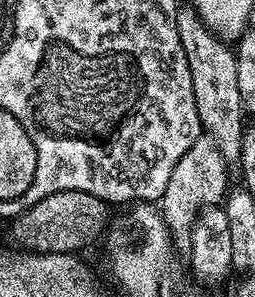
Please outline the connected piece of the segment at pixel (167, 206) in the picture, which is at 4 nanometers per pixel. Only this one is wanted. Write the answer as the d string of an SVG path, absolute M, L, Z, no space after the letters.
M204 134L198 136L191 150L183 154L183 158L179 158L175 170L171 170L167 190L163 190L159 201L161 217L178 241L188 241L190 229L201 209L222 203L227 192L225 186L229 182L229 172L231 172L230 165L226 164L223 154L219 154L219 146L213 137Z

